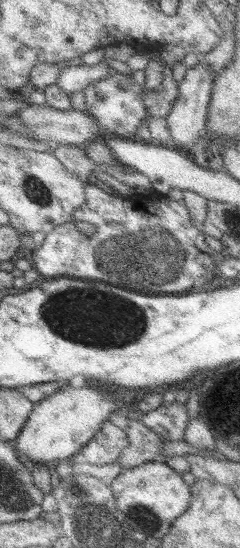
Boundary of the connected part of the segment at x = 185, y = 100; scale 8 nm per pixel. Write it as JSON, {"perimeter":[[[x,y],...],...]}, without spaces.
{"perimeter":[[[199,61],[194,67],[185,70],[183,79],[180,83],[177,83],[177,96],[172,102],[166,117],[164,117],[167,130],[169,131],[169,138],[175,145],[178,145],[176,149],[187,149],[195,142],[196,138],[203,135],[212,82],[213,73],[206,64]]]}

